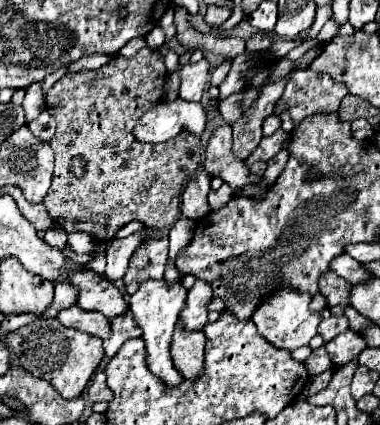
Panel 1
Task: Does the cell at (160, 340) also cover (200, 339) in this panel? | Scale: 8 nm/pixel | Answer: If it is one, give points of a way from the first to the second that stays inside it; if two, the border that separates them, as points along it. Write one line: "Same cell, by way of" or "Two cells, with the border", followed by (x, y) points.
Two cells, with the border (179, 323), (176, 324), (171, 339), (170, 350), (173, 365), (185, 380)

